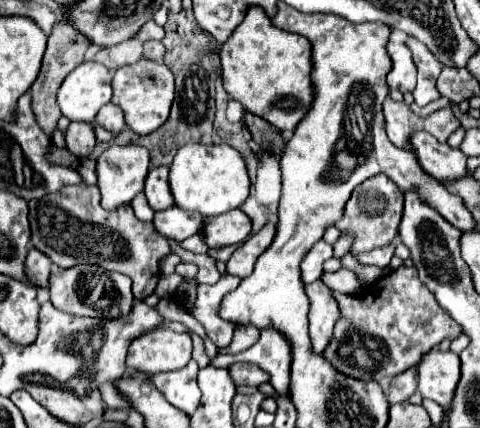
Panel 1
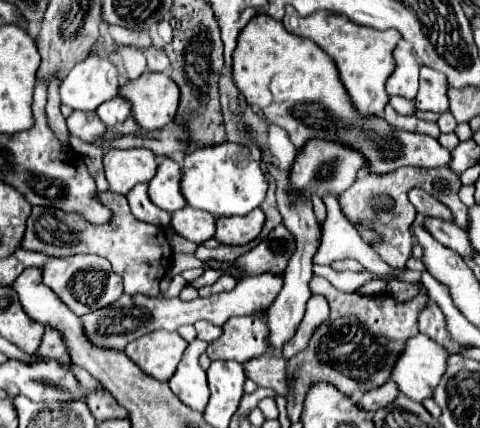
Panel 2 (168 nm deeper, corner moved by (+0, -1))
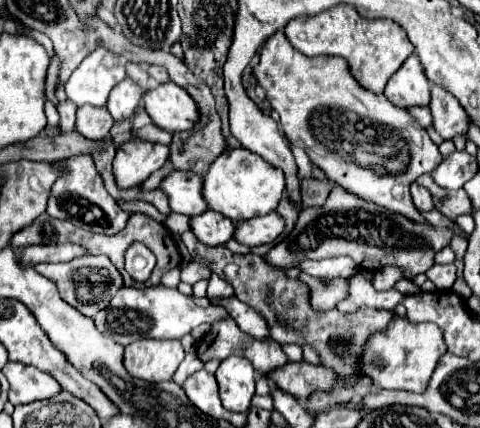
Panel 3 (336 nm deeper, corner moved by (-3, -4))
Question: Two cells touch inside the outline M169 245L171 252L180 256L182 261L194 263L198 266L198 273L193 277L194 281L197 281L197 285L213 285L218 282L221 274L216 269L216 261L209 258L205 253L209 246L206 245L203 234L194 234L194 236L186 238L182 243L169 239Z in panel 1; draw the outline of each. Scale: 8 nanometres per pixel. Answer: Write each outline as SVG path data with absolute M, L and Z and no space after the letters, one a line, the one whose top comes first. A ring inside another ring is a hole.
M194 234L194 236L190 236L190 238L186 238L186 240L181 243L182 248L185 250L189 250L189 252L195 252L200 254L205 254L205 252L209 249L209 246L206 245L205 239L203 239L203 234Z
M169 239L169 245L171 252L180 256L182 261L186 263L194 263L198 266L198 273L193 277L194 281L197 281L197 285L213 285L218 282L221 274L218 272L218 269L216 269L216 261L209 258L206 253L200 254L189 252L189 250L182 248L181 243L178 243L173 239Z

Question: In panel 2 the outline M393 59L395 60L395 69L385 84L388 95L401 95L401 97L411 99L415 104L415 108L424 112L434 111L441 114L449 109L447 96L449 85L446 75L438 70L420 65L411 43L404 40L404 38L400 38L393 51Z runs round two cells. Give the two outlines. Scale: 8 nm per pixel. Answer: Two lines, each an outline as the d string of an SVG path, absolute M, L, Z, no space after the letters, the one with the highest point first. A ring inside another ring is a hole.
M404 38L393 51L395 69L388 77L385 89L388 95L401 95L406 99L414 100L419 89L419 61L413 52L413 45Z
M419 66L419 89L413 100L420 111L445 113L449 109L446 75L430 67Z

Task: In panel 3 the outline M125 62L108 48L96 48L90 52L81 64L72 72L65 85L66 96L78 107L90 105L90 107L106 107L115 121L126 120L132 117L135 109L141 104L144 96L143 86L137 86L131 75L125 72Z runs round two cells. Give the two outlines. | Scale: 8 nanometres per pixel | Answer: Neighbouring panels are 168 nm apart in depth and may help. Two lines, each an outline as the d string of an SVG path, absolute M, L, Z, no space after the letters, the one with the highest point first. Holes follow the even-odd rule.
M96 48L90 52L81 64L72 72L65 85L66 96L78 107L90 105L90 107L106 107L112 88L117 86L121 80L128 76L125 72L125 62L116 54L110 52L108 48Z
M128 75L124 80L121 80L117 86L112 88L108 102L106 104L111 117L115 121L126 120L132 117L135 109L141 104L144 96L143 86L137 86L131 75Z

